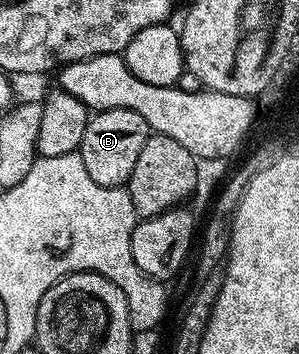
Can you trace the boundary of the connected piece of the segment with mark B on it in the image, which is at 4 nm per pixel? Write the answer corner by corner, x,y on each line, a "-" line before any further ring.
134,109
95,112
86,125
86,133
82,133
78,152
82,157
82,165
86,165
86,173
90,173
90,178
103,187
124,187
130,173
134,173
134,165
138,165
138,156
142,153
142,145
146,145
149,134
146,121
142,121

